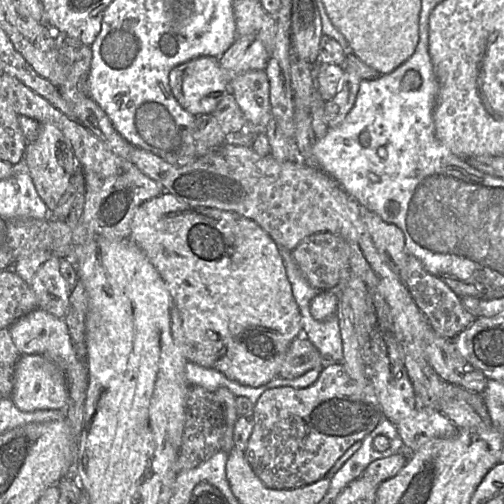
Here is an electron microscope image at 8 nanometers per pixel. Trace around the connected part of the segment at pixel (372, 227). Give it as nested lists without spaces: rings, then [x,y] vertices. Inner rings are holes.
[[[359,205],[359,213],[378,252],[400,277],[400,272],[407,260],[403,232],[397,226],[384,222],[377,214],[362,205]]]

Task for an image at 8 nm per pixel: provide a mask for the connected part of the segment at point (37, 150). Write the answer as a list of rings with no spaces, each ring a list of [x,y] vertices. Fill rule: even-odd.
[[[41,123],[37,138],[26,144],[23,159],[28,166],[39,196],[45,202],[49,211],[54,210],[68,188],[71,176],[79,166],[72,145],[56,126]]]

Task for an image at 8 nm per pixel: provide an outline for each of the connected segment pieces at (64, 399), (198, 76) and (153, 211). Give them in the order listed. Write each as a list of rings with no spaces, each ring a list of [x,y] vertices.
[[[22,354],[15,366],[10,398],[23,411],[62,409],[69,403],[66,375],[54,361],[44,355]]]
[[[209,56],[191,59],[174,67],[169,74],[169,84],[179,104],[195,116],[212,114],[223,96],[229,92],[230,85],[218,58]]]
[[[162,192],[141,205],[135,211],[131,222],[129,239],[132,240],[148,257],[156,268],[172,296],[181,316],[183,330],[183,355],[187,362],[214,369],[228,379],[253,388],[267,384],[278,377],[284,355],[289,344],[302,333],[301,315],[292,294],[283,259],[278,245],[255,221],[231,211],[217,208],[195,206],[179,200],[169,192]]]

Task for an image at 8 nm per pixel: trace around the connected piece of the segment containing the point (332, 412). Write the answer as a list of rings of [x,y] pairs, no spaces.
[[[325,363],[318,379],[309,387],[266,390],[252,411],[254,427],[244,450],[245,457],[261,482],[276,490],[295,489],[324,478],[346,450],[369,435],[385,417],[369,377],[366,384],[359,384],[347,374],[341,363]]]

